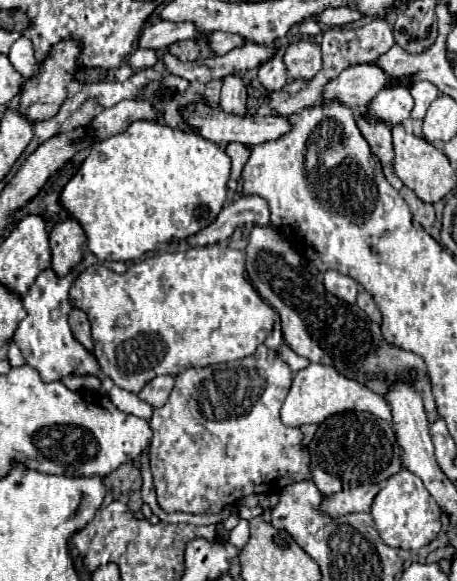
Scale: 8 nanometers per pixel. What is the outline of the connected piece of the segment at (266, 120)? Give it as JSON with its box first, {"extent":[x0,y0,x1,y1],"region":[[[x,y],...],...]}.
{"extent":[183,103,291,147],"region":[[[207,103],[201,105],[189,105],[189,109],[185,109],[183,113],[185,121],[197,129],[199,135],[203,135],[205,139],[213,141],[213,143],[231,143],[231,141],[239,141],[247,147],[259,145],[259,143],[267,143],[267,141],[275,141],[279,137],[283,137],[285,133],[291,131],[291,125],[287,121],[287,117],[281,115],[269,115],[269,117],[237,117],[237,115],[229,115],[223,109],[213,109]]]}

